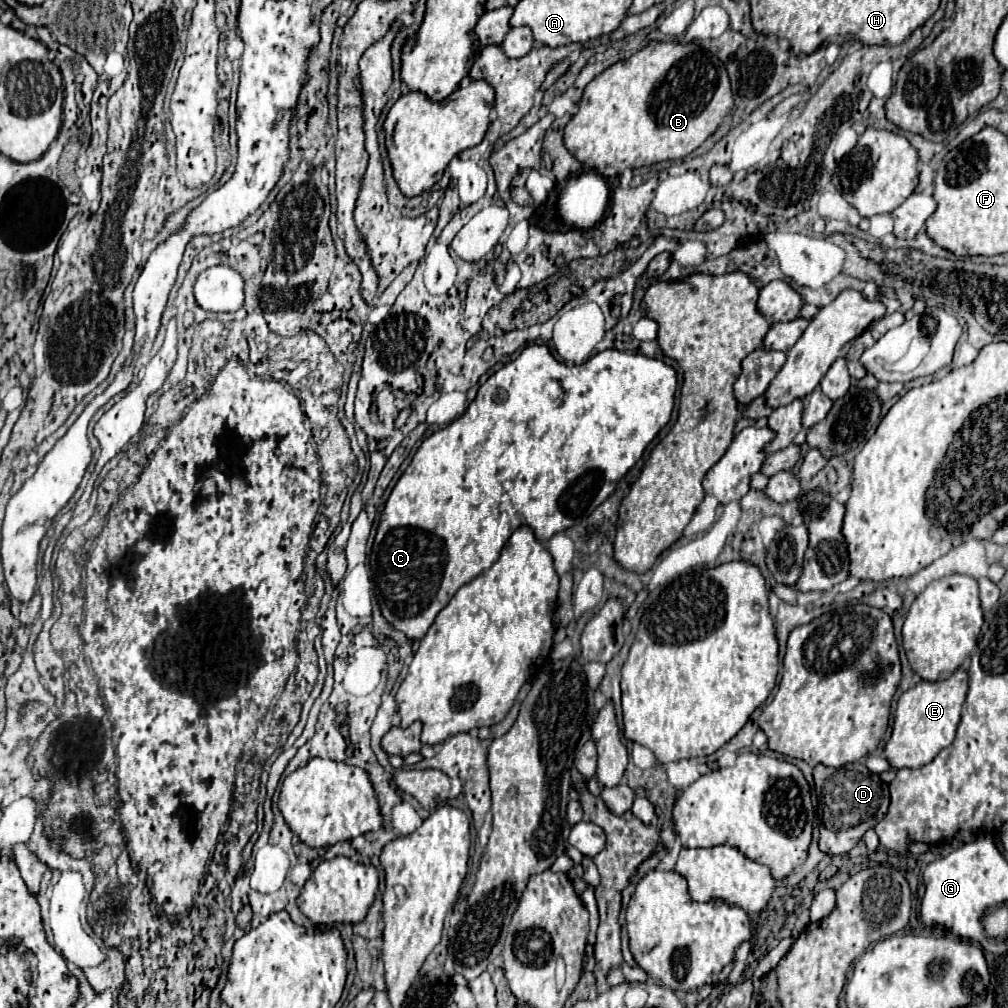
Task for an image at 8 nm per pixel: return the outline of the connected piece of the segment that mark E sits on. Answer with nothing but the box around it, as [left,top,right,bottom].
[886,668,968,770]

